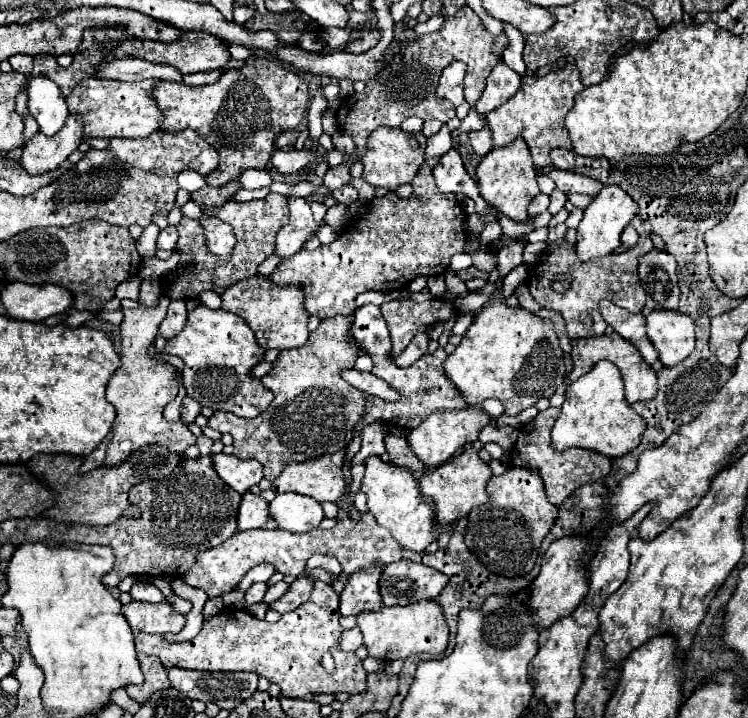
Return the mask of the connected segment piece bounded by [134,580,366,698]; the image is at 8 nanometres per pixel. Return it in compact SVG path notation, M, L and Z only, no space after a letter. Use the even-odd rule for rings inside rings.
M314 580L310 600L304 602L300 608L282 614L282 618L274 624L258 620L250 612L240 608L224 608L218 616L206 620L198 636L188 642L172 644L156 634L134 634L134 640L136 652L156 656L166 668L178 666L188 670L256 672L258 676L276 682L282 688L282 696L288 698L304 698L309 693L360 694L366 690L366 670L356 652L346 652L340 648L340 636L344 628L340 626L338 618L338 594L328 584ZM324 652L330 652L334 656L334 674L326 674L320 664Z

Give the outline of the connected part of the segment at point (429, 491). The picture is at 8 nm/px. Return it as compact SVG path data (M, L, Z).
M466 446L462 454L456 454L452 460L438 466L432 474L424 474L420 478L420 492L434 500L436 522L442 526L450 526L462 516L470 514L472 508L486 504L490 500L486 492L486 482L490 476L492 476L490 466L478 456L478 452L472 446Z

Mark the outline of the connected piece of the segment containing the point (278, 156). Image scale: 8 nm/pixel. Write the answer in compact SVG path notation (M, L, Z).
M274 150L270 158L270 164L282 174L296 174L314 162L316 162L316 156L308 150L290 150L290 152Z

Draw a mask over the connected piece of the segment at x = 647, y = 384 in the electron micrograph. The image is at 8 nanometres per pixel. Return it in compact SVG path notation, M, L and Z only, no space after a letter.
M616 332L610 334L610 336L602 334L602 336L592 336L592 338L576 338L576 340L572 340L572 352L570 354L572 354L572 360L574 360L574 368L568 374L568 380L580 378L582 374L586 374L600 360L610 360L622 372L622 378L624 378L624 384L626 384L626 400L628 400L628 404L634 404L638 400L650 400L652 396L656 396L656 390L658 390L656 372L652 370L650 364L644 362L640 352Z

